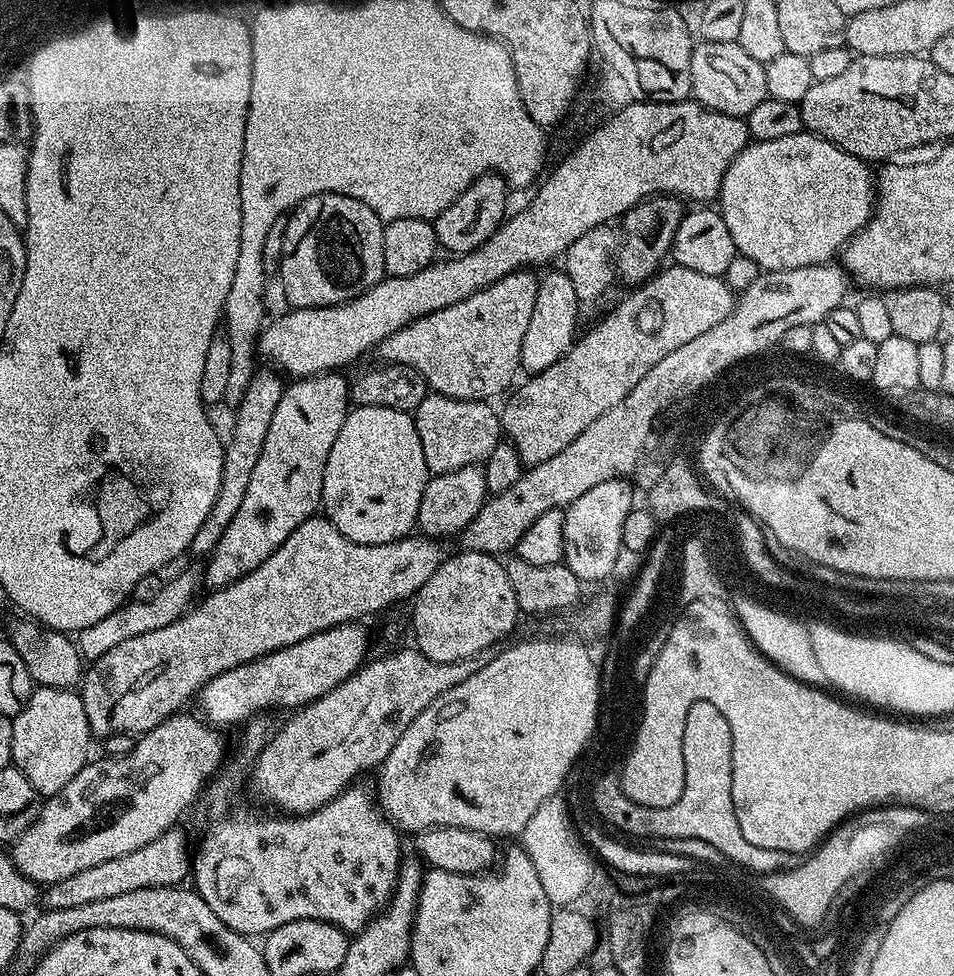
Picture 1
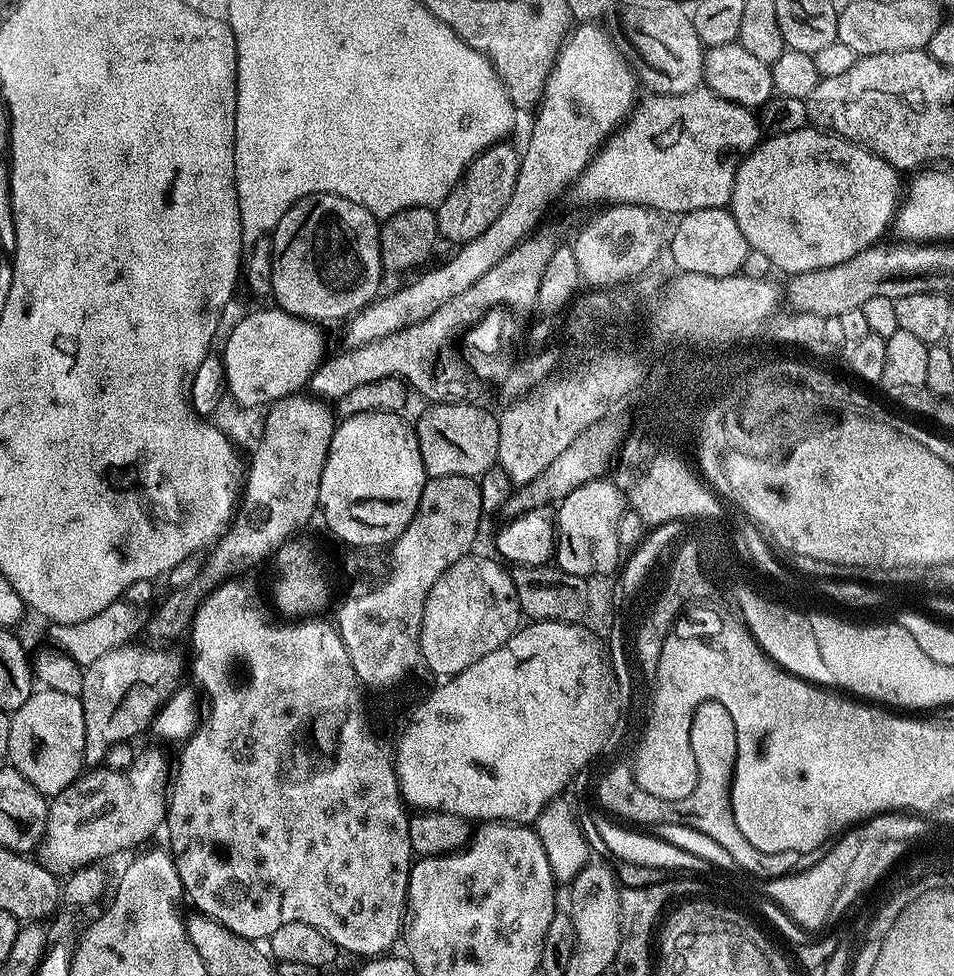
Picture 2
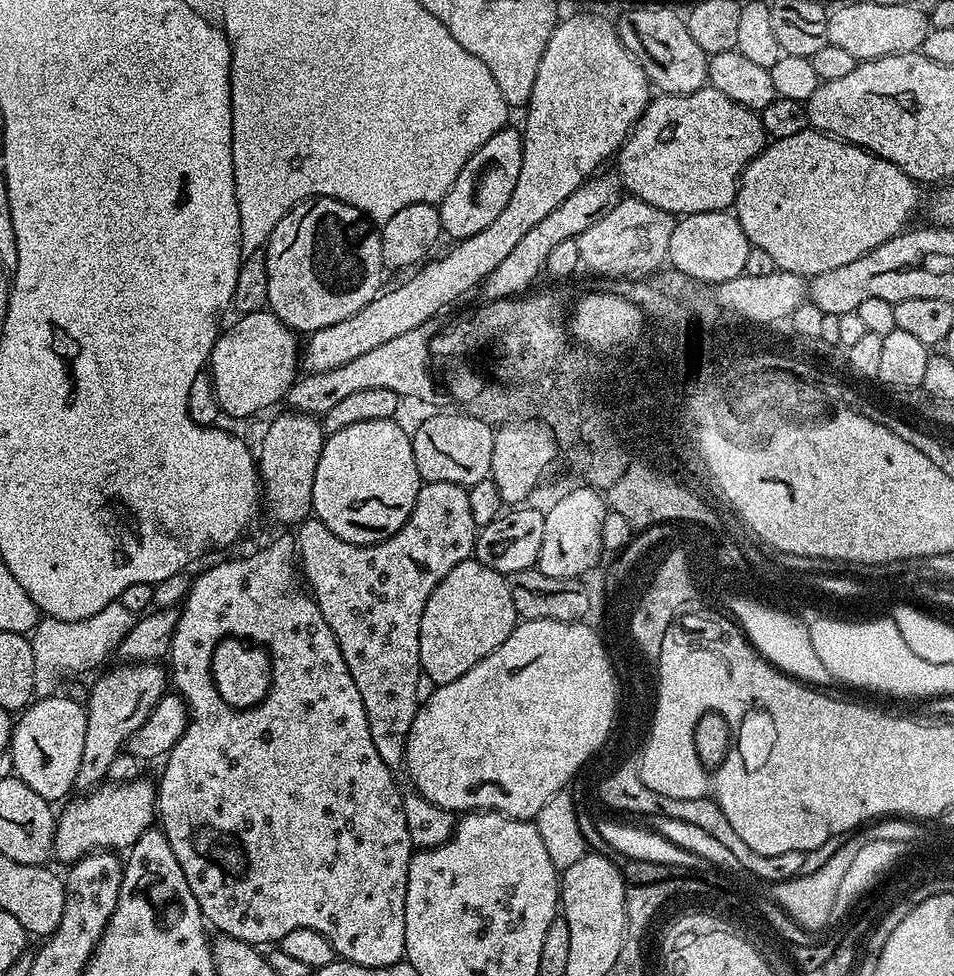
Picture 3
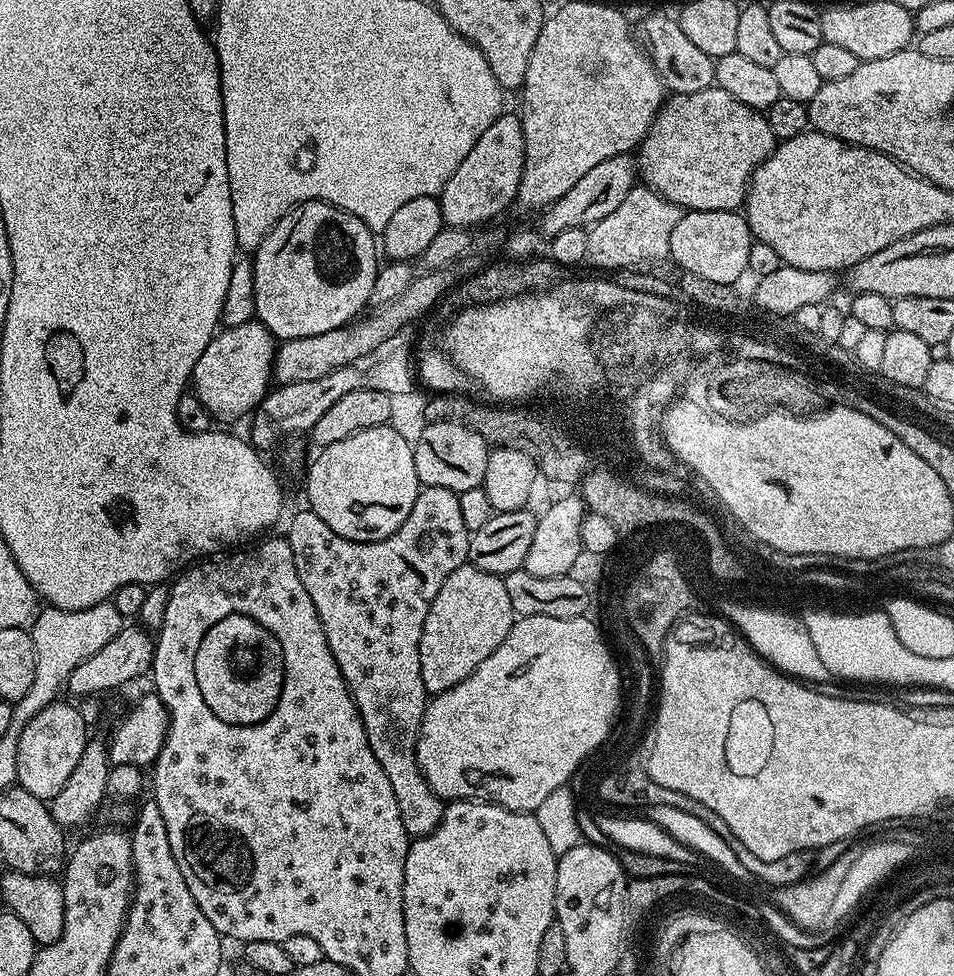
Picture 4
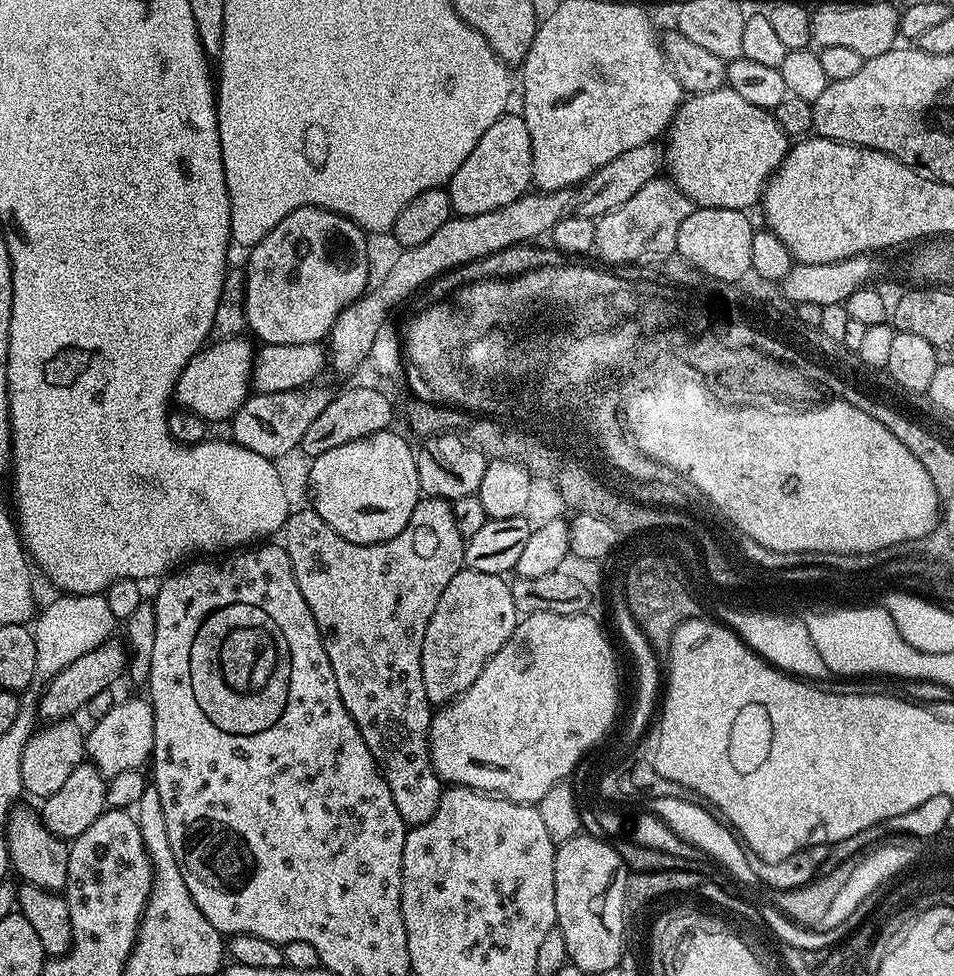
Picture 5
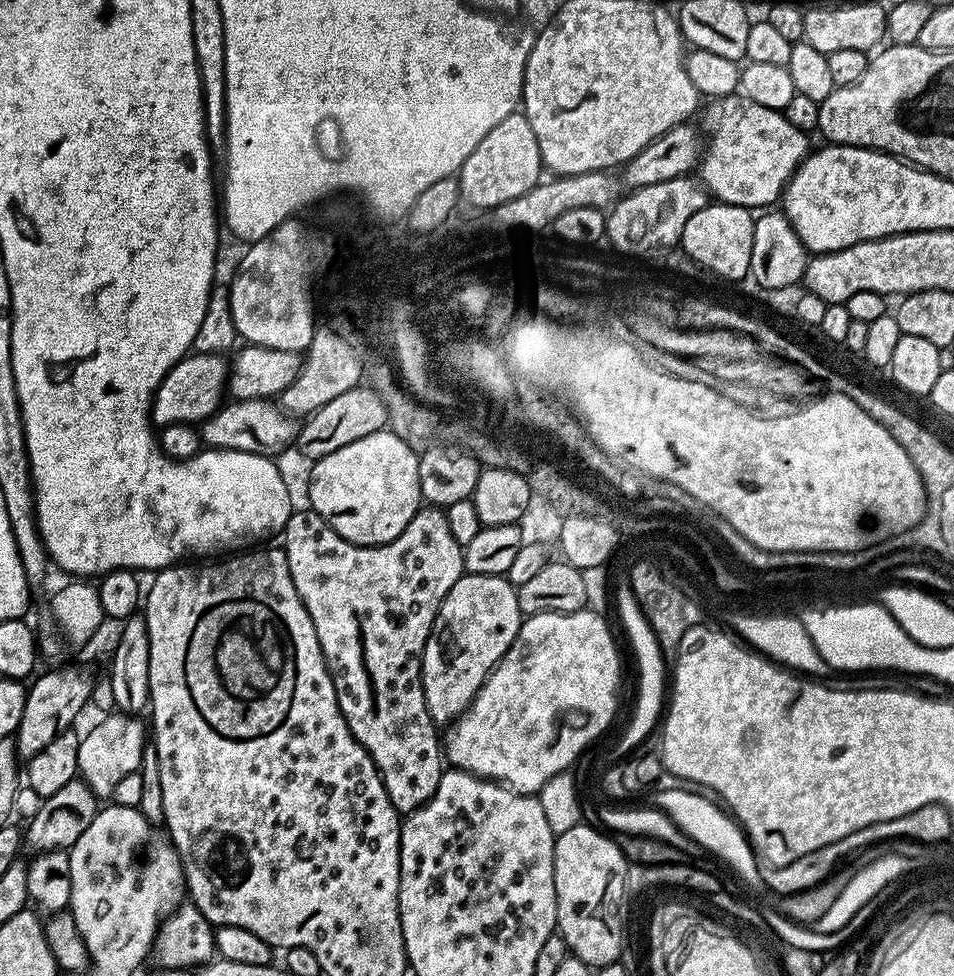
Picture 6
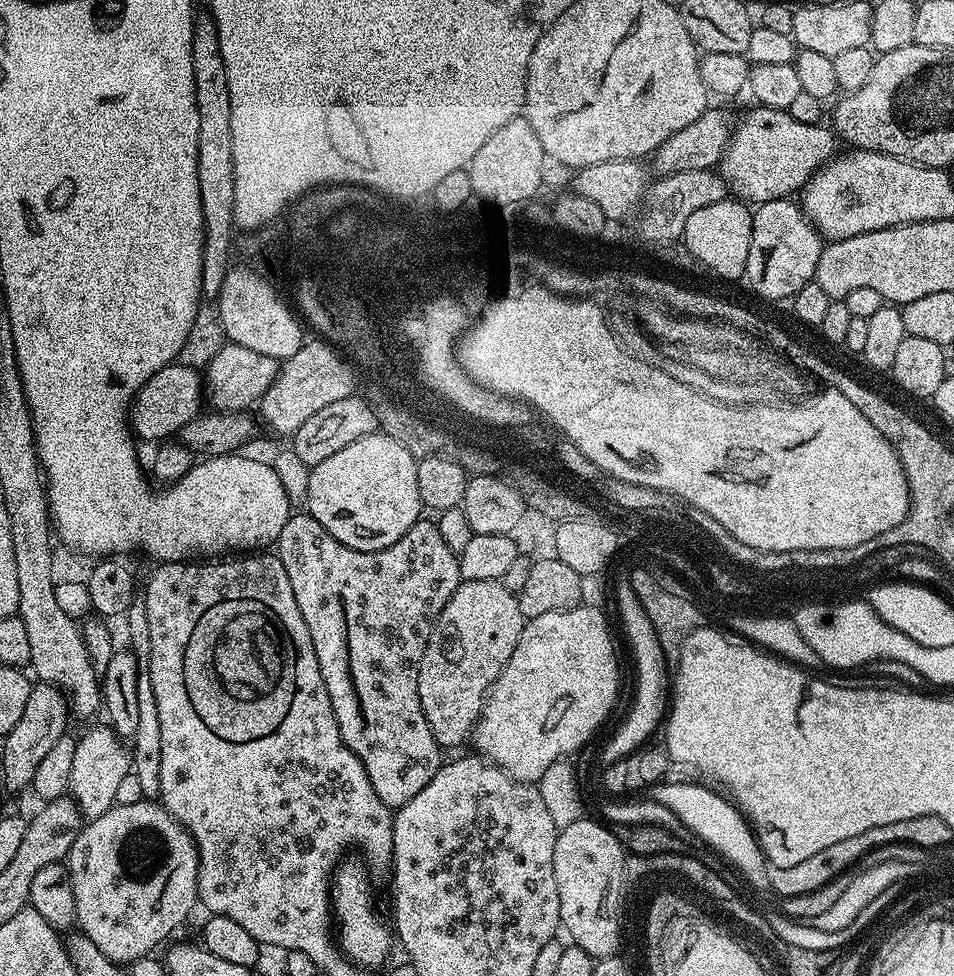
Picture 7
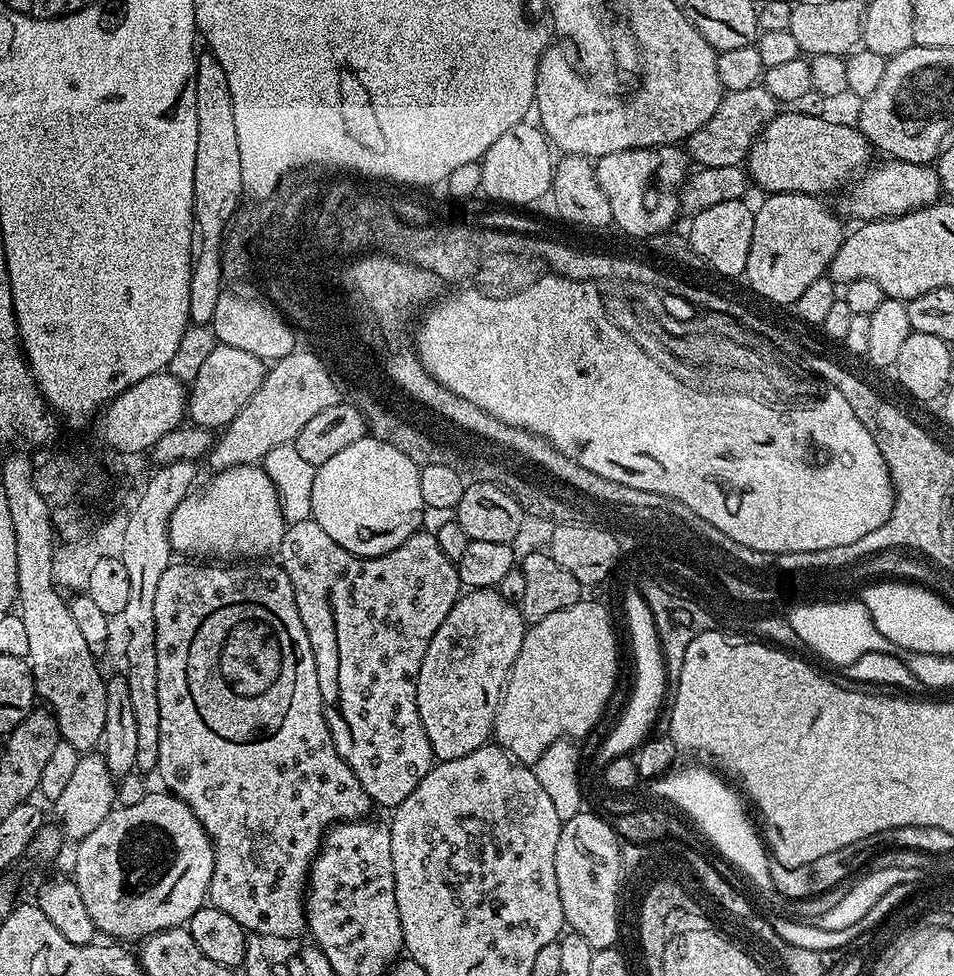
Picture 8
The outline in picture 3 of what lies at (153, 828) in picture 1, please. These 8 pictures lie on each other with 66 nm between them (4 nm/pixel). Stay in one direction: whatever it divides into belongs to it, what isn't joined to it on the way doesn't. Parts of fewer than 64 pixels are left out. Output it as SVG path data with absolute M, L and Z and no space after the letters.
M139 778L136 780L129 780L126 784L120 784L117 782L104 782L101 783L99 786L91 789L87 794L80 794L80 797L77 800L69 799L67 803L63 805L65 806L64 809L59 809L58 812L58 819L56 822L56 836L52 839L52 847L54 849L54 856L55 859L60 860L68 860L67 862L75 862L77 860L81 860L82 857L89 855L97 850L117 850L116 848L124 848L124 850L131 849L132 843L139 838L142 833L147 830L147 828L153 827L154 824L154 817L157 815L158 812L158 792L155 787L152 788L150 785L147 784L144 778Z

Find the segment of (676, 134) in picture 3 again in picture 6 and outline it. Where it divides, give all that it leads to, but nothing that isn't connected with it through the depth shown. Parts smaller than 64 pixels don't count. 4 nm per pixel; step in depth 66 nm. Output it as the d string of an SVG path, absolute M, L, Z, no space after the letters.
M733 94L713 99L712 104L704 112L705 133L712 132L712 137L707 137L706 147L703 149L698 165L698 180L706 189L713 201L742 206L749 210L764 210L781 199L784 189L788 187L796 167L808 157L810 151L809 133L798 130L786 122L783 111L770 106L758 106L758 102L750 102L743 95Z

